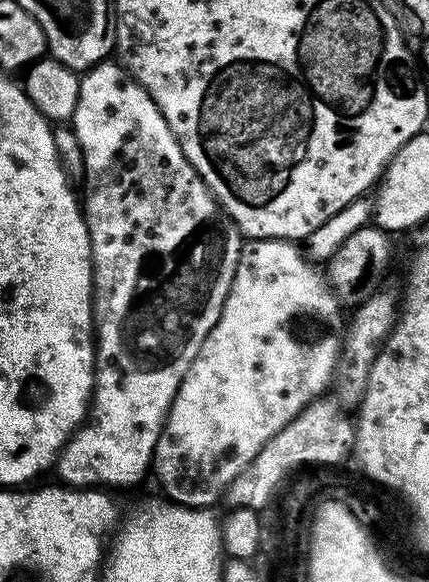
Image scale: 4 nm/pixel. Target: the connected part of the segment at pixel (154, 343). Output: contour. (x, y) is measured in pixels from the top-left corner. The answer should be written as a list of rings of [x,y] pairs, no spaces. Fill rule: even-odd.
[[[106,67],[97,73],[88,74],[81,81],[81,94],[77,97],[73,120],[68,125],[71,134],[78,139],[85,164],[83,212],[93,256],[93,319],[95,322],[95,388],[89,414],[77,432],[70,437],[55,462],[55,470],[57,469],[58,475],[65,480],[62,482],[69,487],[137,485],[144,479],[145,472],[147,474],[150,472],[153,464],[153,452],[157,446],[161,429],[165,425],[165,418],[169,416],[169,408],[173,405],[175,395],[181,386],[181,380],[187,375],[203,339],[219,319],[221,308],[233,282],[233,273],[237,269],[236,260],[239,256],[236,248],[229,249],[229,245],[233,245],[239,240],[238,234],[231,228],[230,222],[221,206],[217,204],[217,200],[214,199],[211,190],[202,183],[201,176],[195,171],[195,167],[191,167],[191,163],[183,155],[175,135],[161,129],[157,124],[157,118],[153,115],[153,106],[120,72],[118,73],[113,70],[113,67]],[[205,261],[217,261],[217,269],[201,269],[204,267]],[[169,313],[181,313],[181,317],[185,317],[185,321],[181,321],[181,317],[173,317],[173,321],[177,321],[177,337],[165,337],[165,333],[169,333],[169,329],[165,329],[165,317],[169,317]]]

